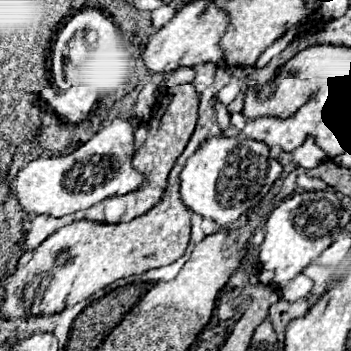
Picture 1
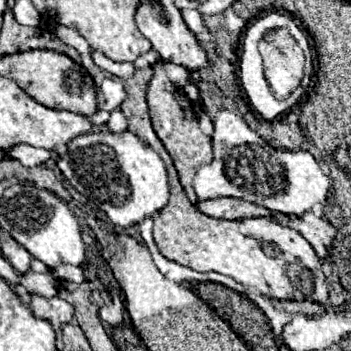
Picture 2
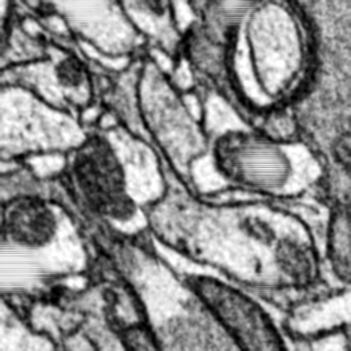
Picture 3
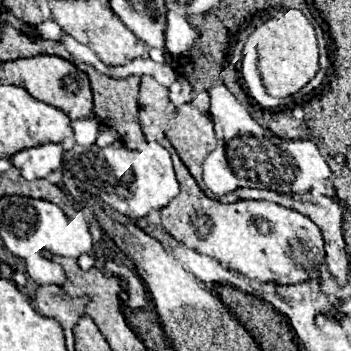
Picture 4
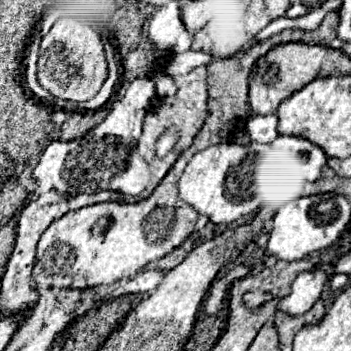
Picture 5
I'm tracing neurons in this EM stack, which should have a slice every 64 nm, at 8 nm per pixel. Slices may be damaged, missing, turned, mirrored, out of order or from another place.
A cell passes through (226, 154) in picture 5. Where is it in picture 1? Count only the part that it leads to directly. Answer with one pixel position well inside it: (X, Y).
(225, 176)

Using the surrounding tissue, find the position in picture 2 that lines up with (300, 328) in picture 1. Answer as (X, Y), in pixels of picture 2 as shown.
(39, 328)

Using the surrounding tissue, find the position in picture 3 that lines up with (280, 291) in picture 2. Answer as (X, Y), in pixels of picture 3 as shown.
(273, 284)

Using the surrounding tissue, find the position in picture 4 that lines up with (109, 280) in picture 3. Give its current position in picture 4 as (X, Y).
(111, 263)

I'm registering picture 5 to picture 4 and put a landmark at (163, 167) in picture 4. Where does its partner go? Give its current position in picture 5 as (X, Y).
(196, 171)

